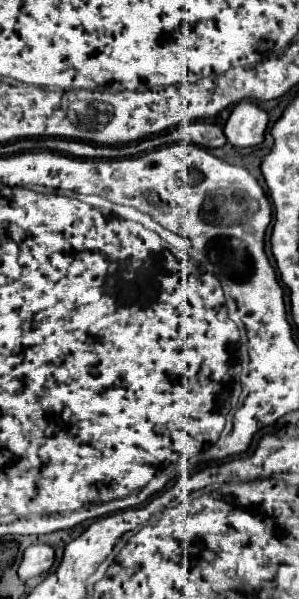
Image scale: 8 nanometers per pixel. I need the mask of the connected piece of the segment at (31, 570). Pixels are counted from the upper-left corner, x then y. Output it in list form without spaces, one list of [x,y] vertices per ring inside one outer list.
[[[34,544],[26,548],[18,568],[18,576],[22,580],[28,580],[48,572],[52,566],[54,566],[54,550],[48,544]]]

